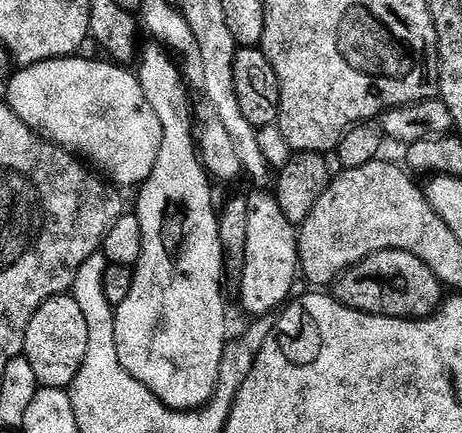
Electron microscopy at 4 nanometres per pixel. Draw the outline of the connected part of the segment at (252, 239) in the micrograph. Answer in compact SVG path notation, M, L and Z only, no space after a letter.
M261 190L254 198L250 197L248 203L246 266L239 283L241 302L253 313L251 315L269 316L294 293L293 281L299 278L298 231L294 223L283 216L276 193Z

